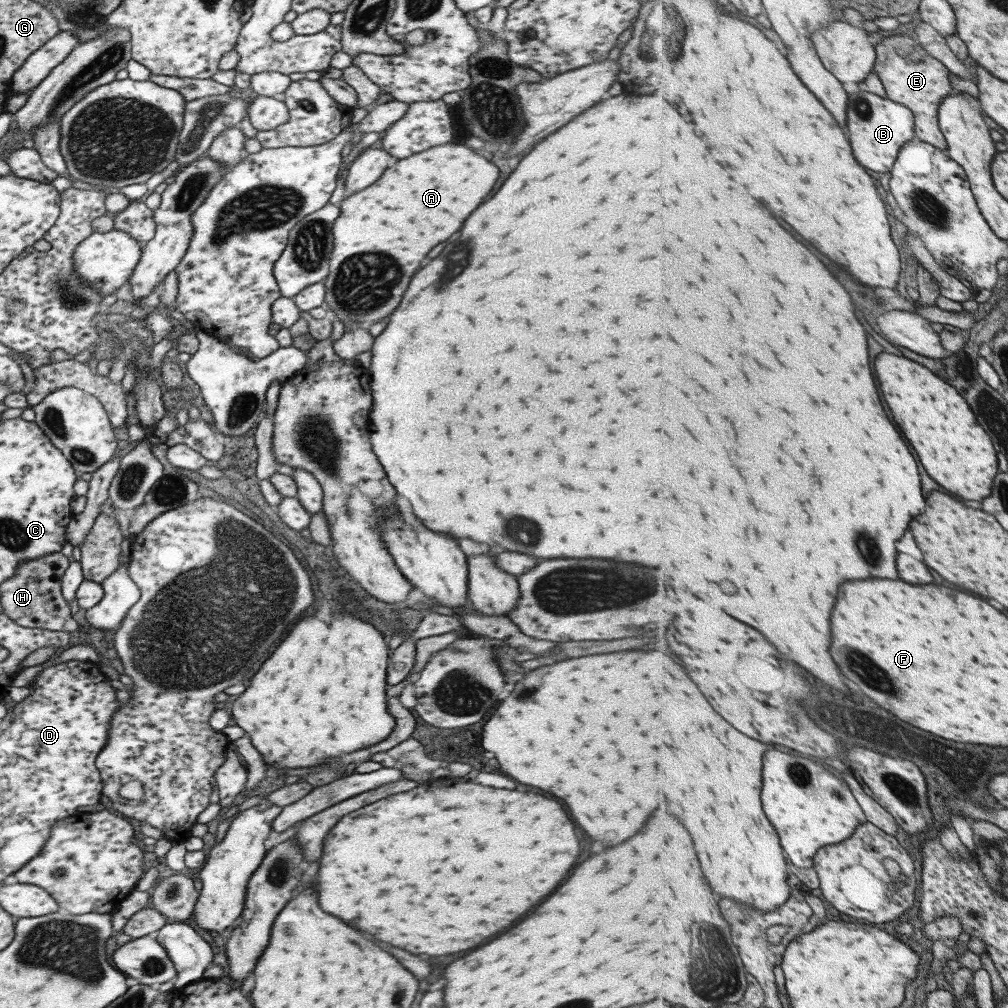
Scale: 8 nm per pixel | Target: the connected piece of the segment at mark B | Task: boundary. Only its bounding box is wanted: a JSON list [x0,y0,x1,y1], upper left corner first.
[842,82,916,174]

